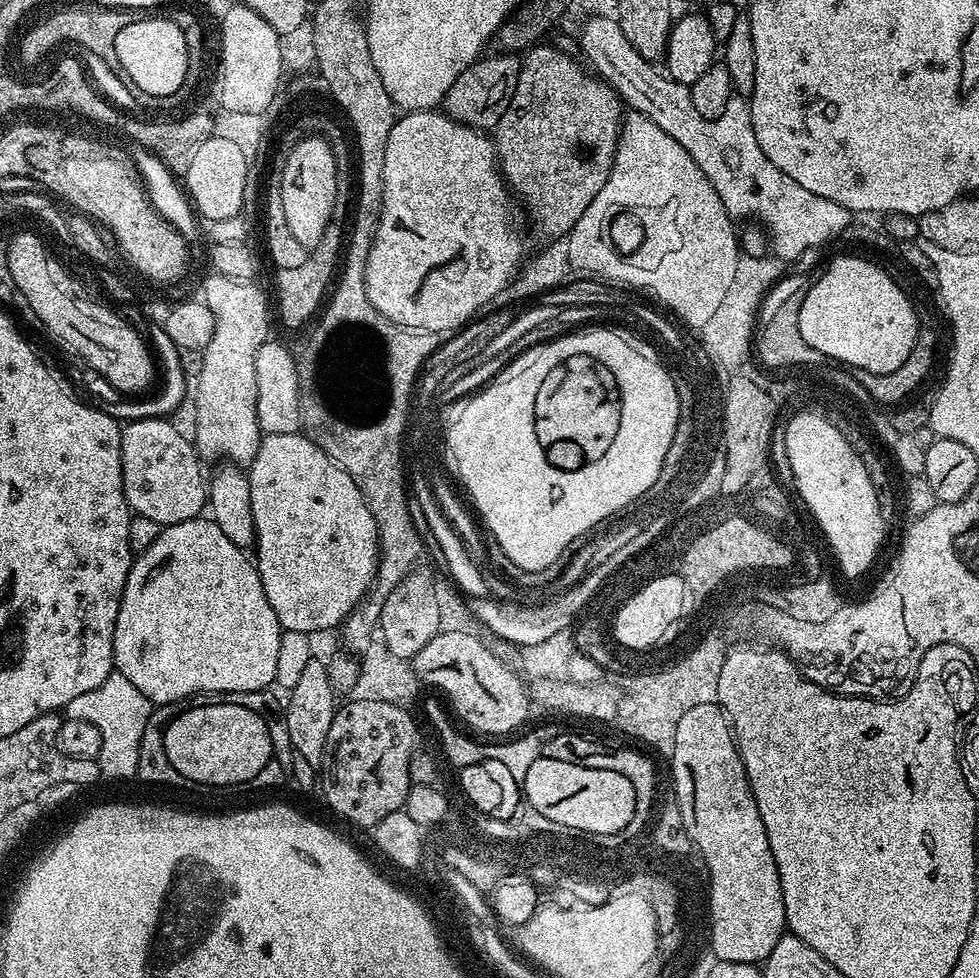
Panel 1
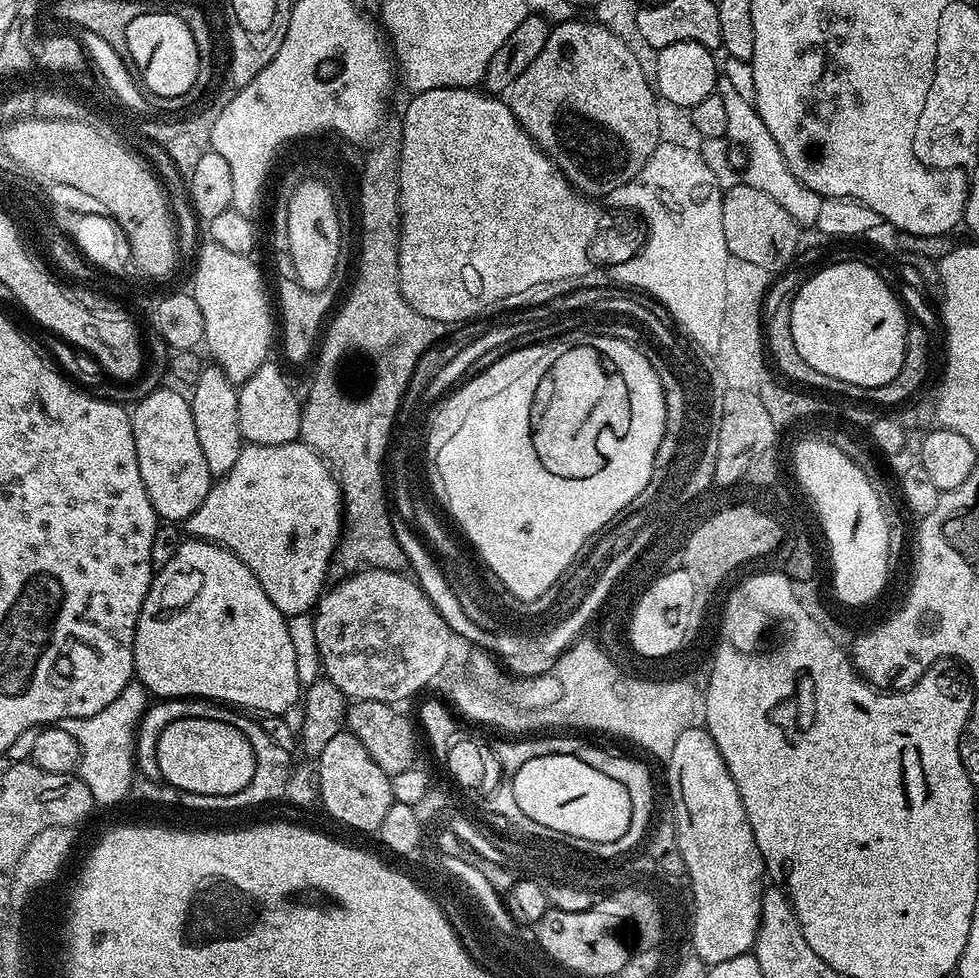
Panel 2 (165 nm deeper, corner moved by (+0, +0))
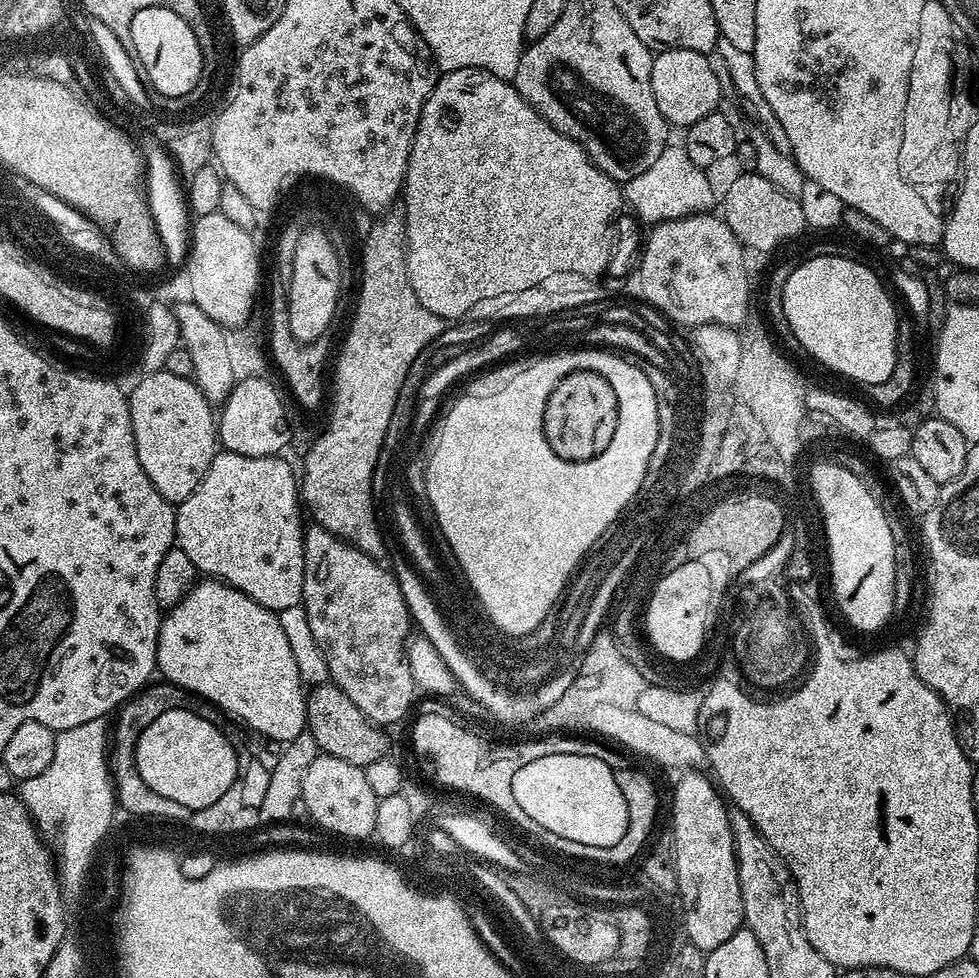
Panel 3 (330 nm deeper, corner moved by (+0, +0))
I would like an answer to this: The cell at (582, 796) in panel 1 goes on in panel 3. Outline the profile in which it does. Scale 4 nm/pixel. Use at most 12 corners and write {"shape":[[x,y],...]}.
{"shape":[[600,760],[522,766],[516,800],[584,844],[624,833],[625,803]]}

